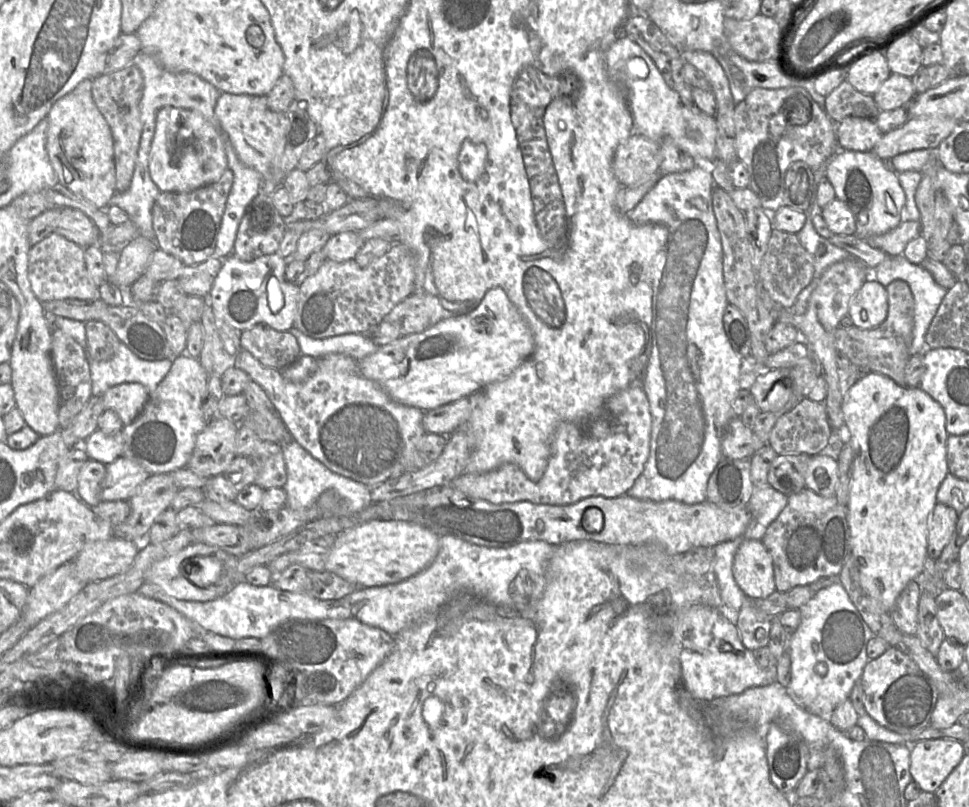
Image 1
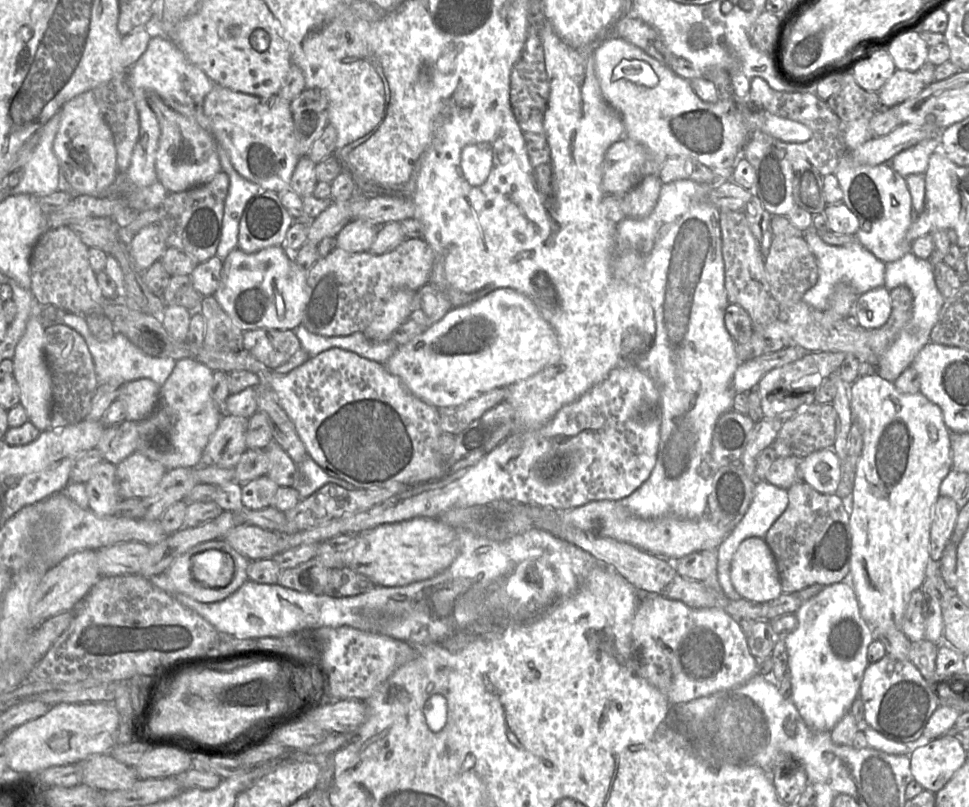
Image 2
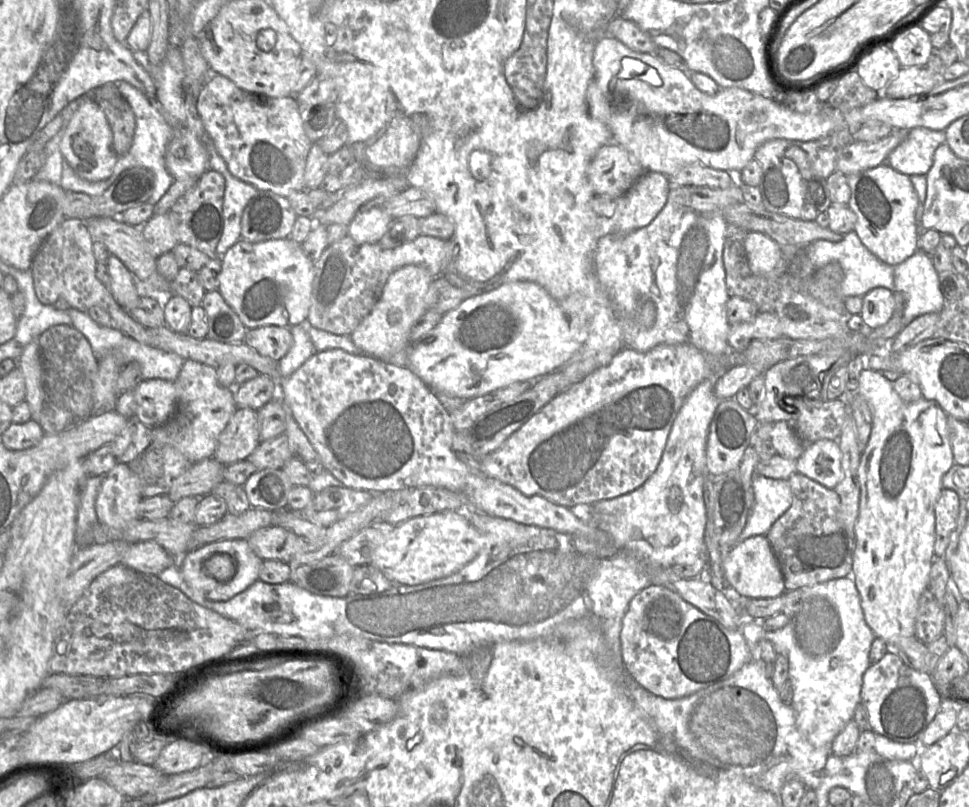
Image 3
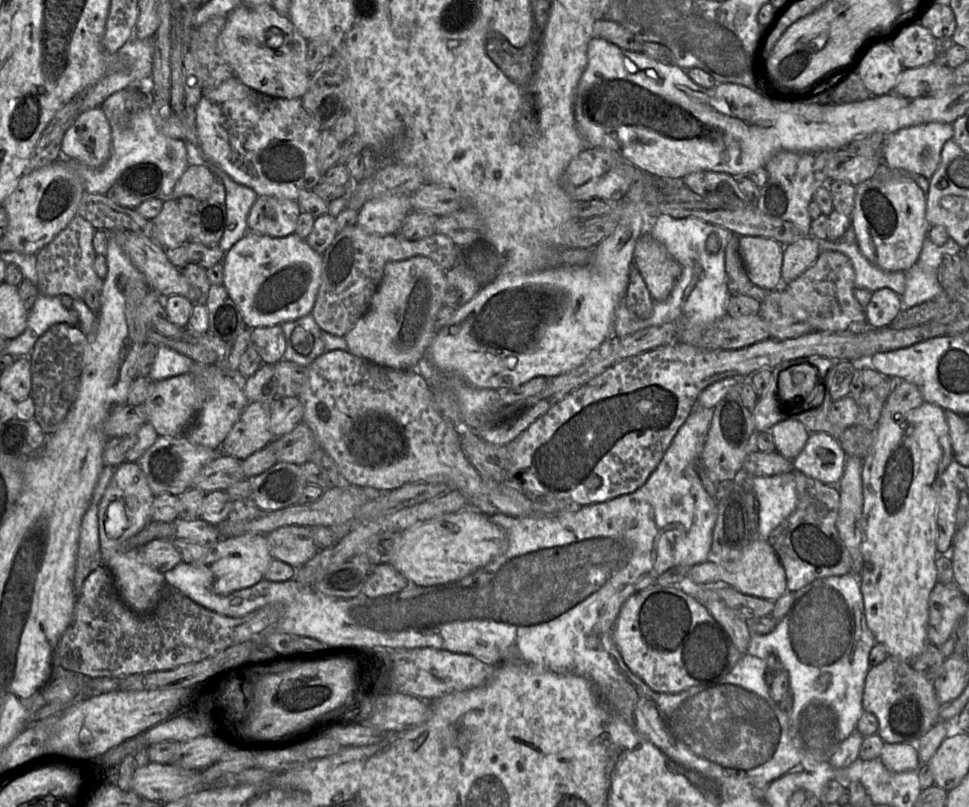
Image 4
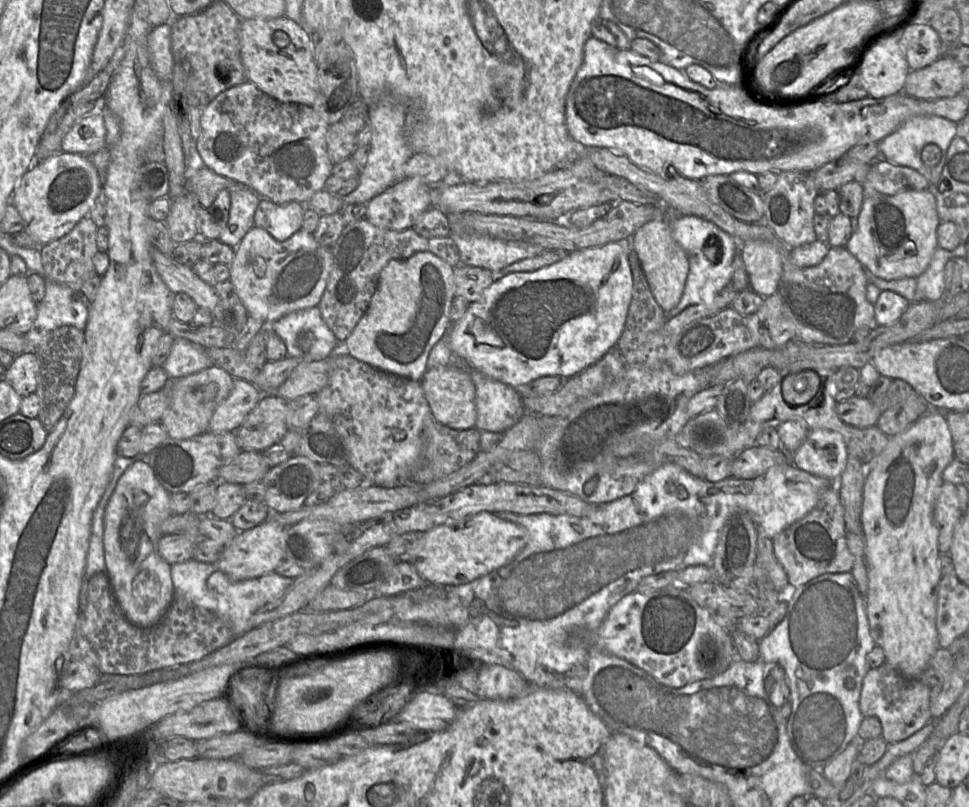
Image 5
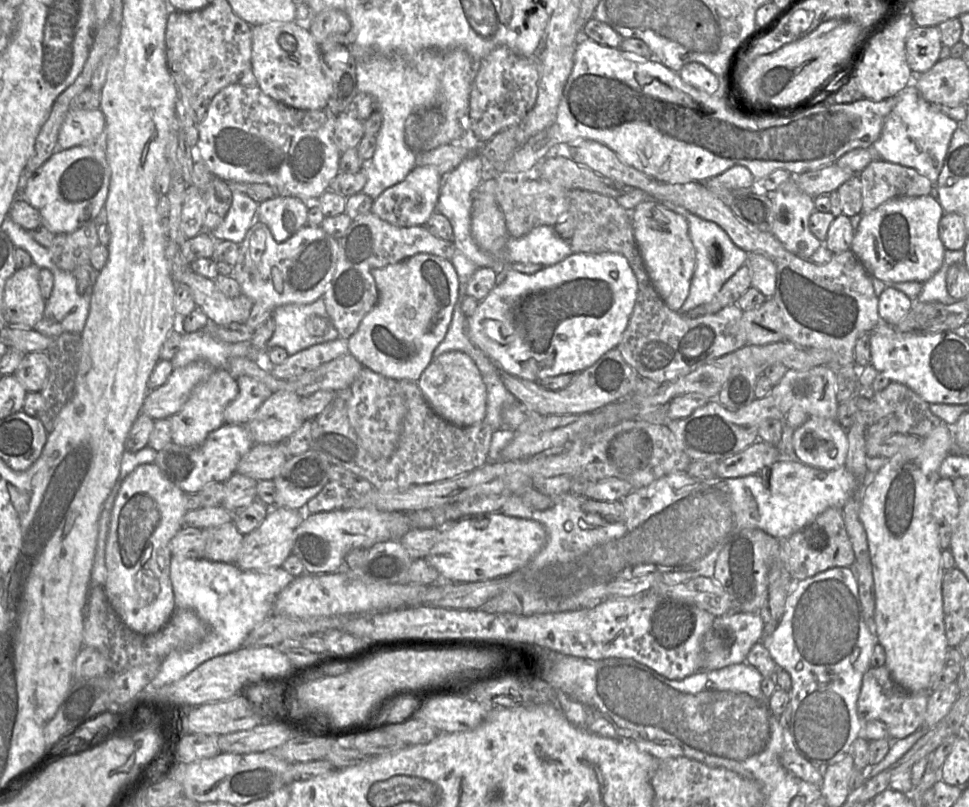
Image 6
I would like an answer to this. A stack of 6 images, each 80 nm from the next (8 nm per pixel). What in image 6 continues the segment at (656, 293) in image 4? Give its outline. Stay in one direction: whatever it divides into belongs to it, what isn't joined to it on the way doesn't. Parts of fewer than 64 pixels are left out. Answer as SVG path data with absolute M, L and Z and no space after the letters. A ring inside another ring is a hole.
M656 200L639 203L631 213L634 237L652 285L667 307L678 312L688 297L696 266L696 251L687 220Z

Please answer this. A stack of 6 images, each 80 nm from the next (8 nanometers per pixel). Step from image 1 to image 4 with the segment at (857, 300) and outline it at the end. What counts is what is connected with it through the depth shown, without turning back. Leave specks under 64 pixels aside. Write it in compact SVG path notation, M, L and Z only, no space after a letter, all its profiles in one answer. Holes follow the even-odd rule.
M889 288L872 293L870 303L865 307L866 322L873 329L889 326L904 308L902 297Z

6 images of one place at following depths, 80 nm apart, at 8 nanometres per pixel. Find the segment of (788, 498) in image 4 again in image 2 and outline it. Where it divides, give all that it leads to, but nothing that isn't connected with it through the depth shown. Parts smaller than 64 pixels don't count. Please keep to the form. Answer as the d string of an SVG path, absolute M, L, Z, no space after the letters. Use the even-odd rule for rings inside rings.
M766 480L756 481L752 502L743 519L716 549L718 581L728 599L738 600L741 598L732 584L730 574L731 561L739 545L749 537L765 538L770 527L786 510L788 503L788 491L786 489L777 487Z

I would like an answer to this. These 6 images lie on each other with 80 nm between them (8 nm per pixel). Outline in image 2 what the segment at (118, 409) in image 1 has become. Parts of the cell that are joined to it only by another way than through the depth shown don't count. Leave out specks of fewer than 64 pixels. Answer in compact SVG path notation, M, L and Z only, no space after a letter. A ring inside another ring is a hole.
M139 379L124 384L119 390L117 400L120 400L126 409L126 421L141 422L155 410L160 394L160 387L150 379Z

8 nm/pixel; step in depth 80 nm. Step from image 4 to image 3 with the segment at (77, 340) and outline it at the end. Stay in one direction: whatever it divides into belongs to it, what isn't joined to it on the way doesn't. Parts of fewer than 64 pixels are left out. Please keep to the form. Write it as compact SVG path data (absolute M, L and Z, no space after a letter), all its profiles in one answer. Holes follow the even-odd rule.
M60 324L38 338L43 371L43 404L38 420L45 434L57 434L92 415L93 381L99 358L86 337L72 325Z

